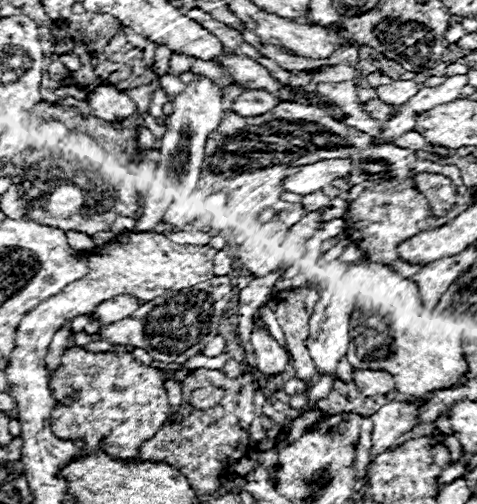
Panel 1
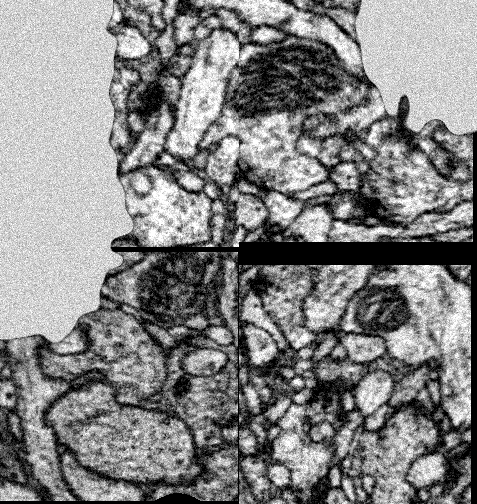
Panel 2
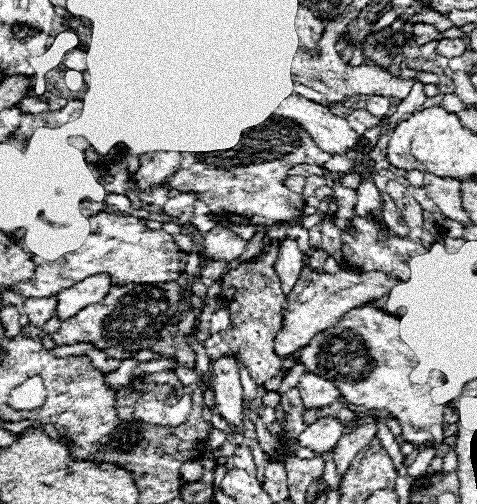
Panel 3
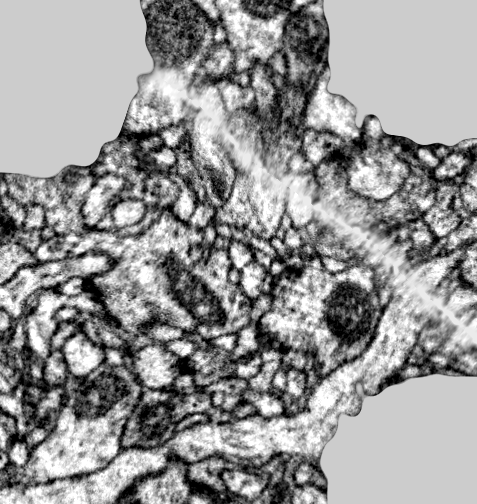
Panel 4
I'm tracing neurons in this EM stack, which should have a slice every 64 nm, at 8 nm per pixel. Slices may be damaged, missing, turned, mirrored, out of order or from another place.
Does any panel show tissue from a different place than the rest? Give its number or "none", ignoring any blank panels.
none

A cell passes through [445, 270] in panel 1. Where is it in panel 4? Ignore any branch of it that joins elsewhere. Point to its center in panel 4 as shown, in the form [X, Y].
[150, 425]

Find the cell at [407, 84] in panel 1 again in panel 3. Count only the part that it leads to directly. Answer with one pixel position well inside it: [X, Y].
[378, 106]

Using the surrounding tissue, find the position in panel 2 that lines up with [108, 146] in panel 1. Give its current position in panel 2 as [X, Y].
[125, 83]

